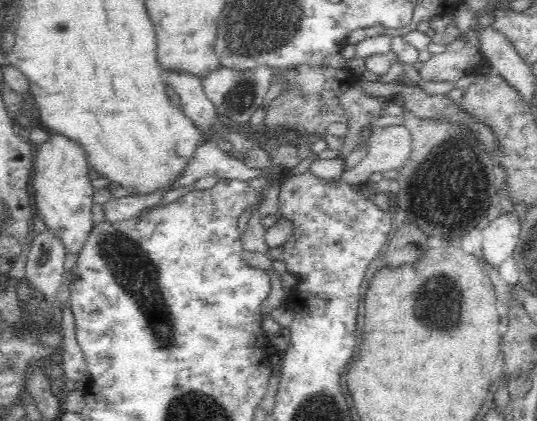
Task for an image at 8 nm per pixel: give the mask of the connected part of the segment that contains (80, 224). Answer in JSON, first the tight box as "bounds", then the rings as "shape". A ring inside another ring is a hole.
{"bounds":[33,132,96,257],"shape":[[[52,132],[49,140],[34,151],[33,168],[37,214],[46,228],[62,239],[67,253],[76,257],[93,223],[92,206],[96,190],[90,183],[94,172],[89,165],[88,153],[78,141]]]}

